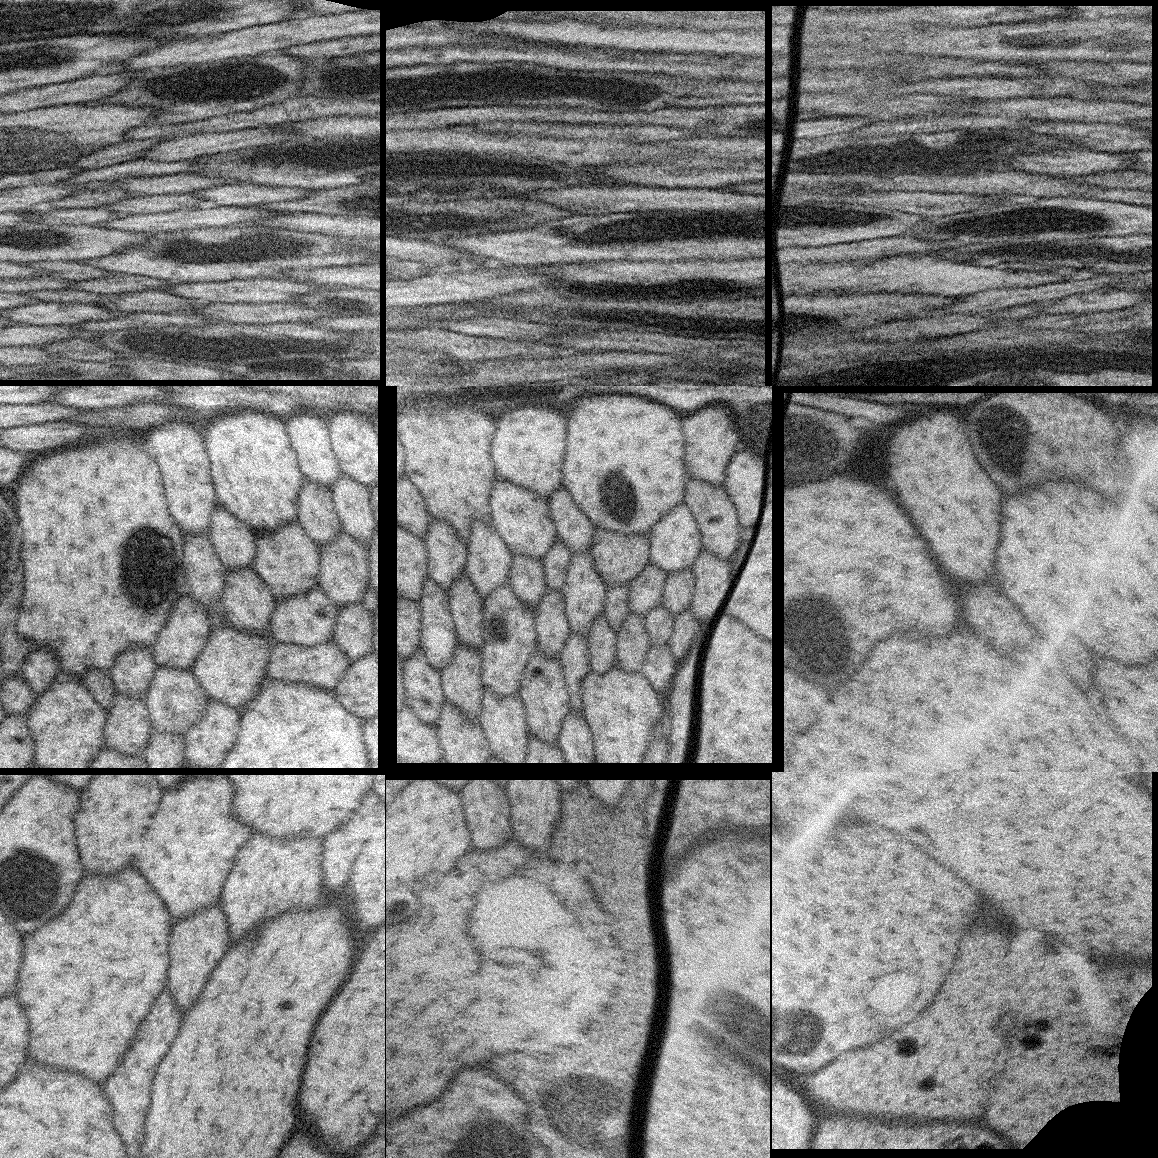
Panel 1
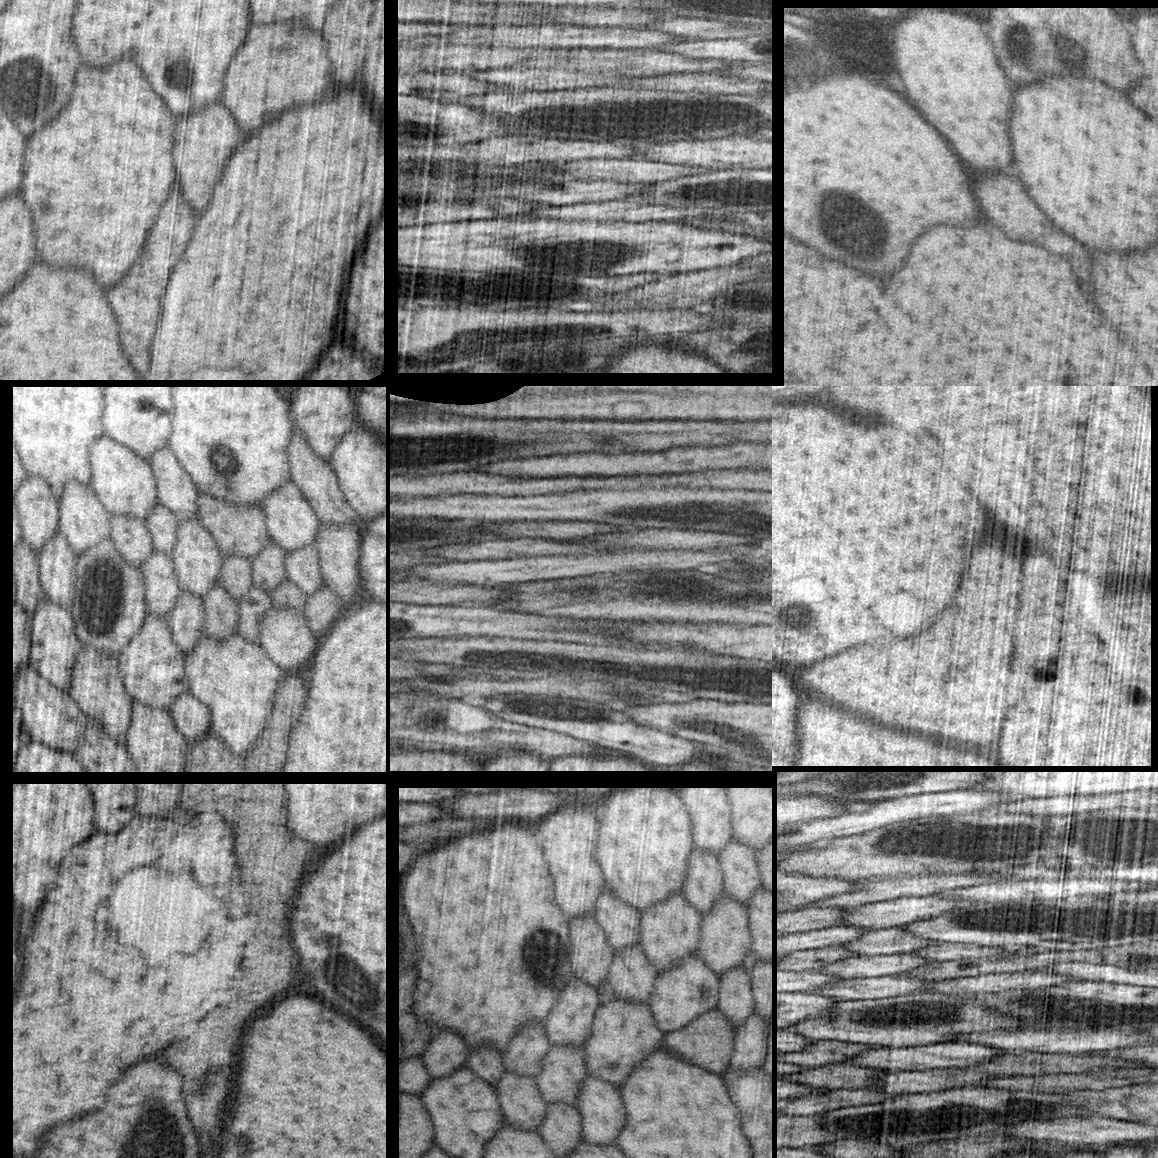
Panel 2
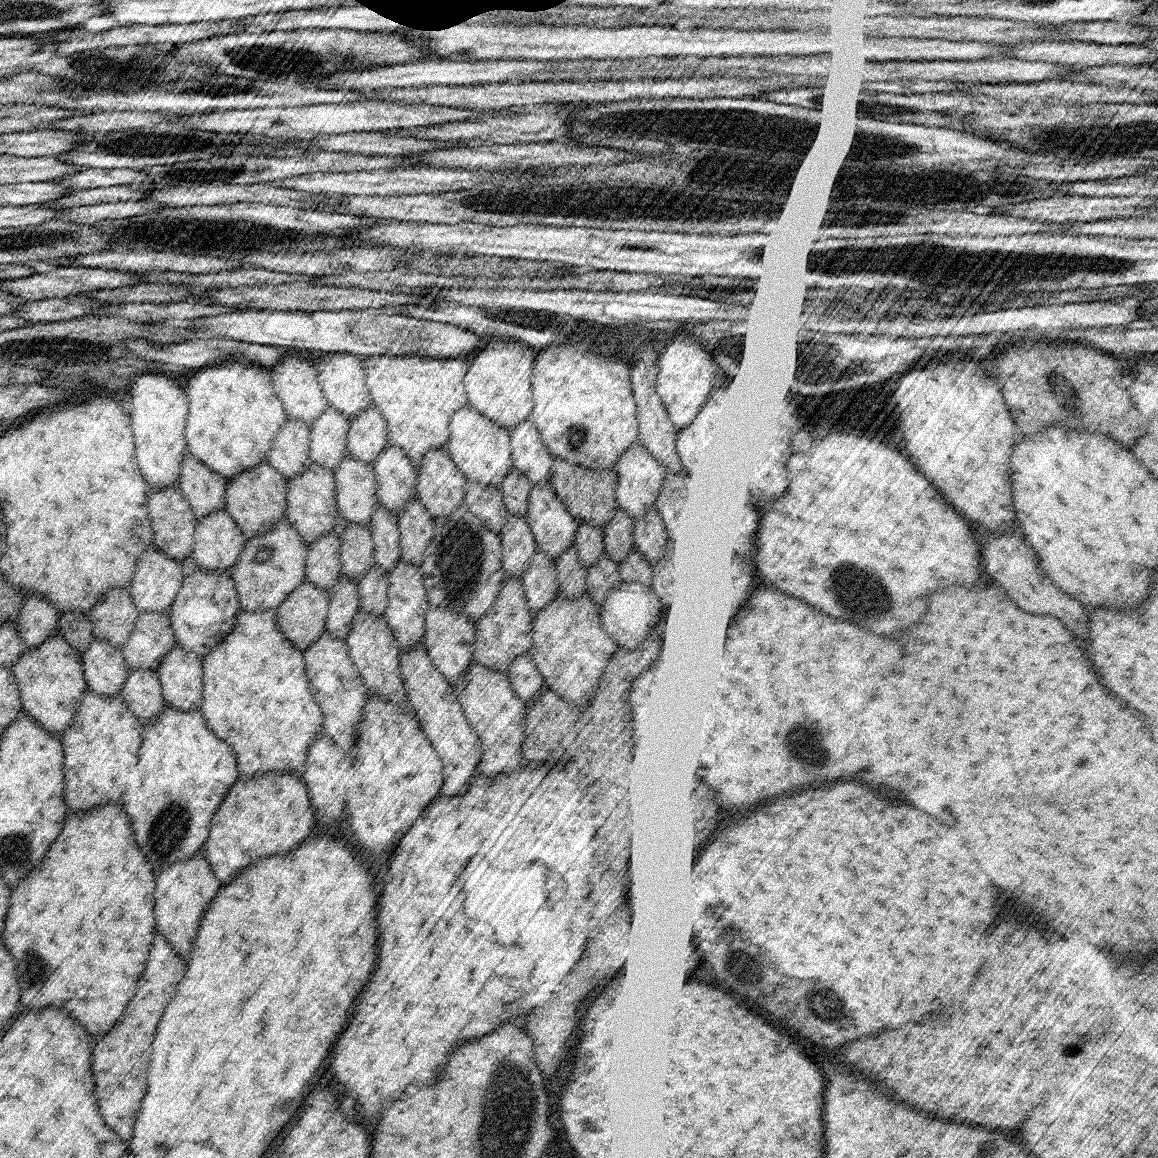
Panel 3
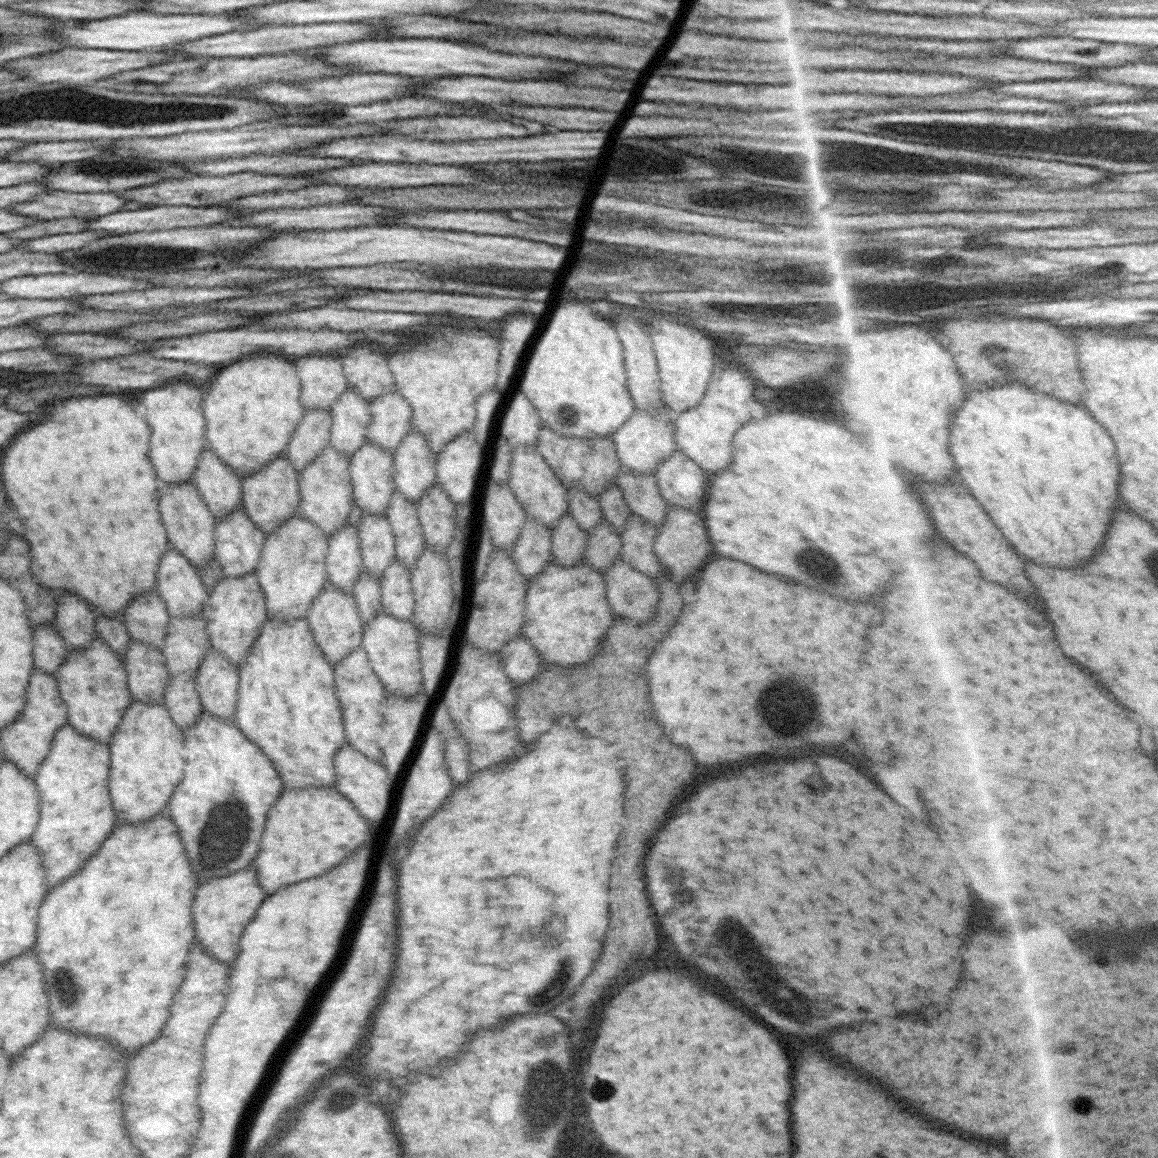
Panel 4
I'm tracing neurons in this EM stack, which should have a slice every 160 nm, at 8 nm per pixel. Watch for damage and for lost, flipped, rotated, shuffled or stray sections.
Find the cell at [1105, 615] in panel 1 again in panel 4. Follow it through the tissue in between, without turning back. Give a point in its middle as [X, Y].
[1044, 471]

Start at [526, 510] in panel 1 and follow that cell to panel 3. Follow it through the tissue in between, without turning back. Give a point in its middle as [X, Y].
[482, 451]

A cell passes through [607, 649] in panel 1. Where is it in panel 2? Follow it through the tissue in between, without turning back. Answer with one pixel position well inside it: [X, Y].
[221, 609]

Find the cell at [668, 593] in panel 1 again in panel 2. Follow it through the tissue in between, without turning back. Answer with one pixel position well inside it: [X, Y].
[303, 566]

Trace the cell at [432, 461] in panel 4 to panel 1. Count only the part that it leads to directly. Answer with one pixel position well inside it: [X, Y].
[446, 551]

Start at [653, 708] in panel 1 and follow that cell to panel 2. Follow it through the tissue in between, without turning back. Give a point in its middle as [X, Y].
[236, 678]

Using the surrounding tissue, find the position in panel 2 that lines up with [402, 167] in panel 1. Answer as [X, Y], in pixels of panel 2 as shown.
[428, 526]

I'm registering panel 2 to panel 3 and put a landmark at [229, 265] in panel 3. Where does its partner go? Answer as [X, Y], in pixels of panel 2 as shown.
[1023, 1041]

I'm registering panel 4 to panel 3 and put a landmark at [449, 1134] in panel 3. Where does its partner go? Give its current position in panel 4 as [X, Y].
[482, 1138]

